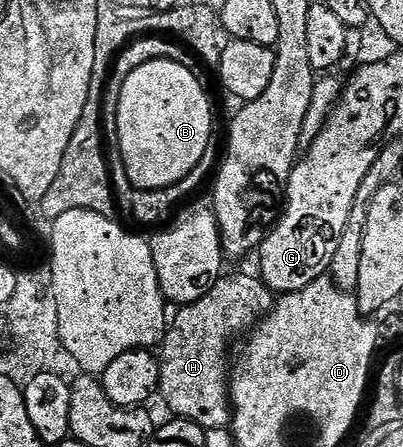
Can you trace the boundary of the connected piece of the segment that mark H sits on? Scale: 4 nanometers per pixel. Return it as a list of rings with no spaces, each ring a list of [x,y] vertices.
[[[257,275],[230,276],[222,279],[191,304],[181,305],[173,313],[157,353],[160,366],[158,392],[160,400],[171,408],[175,417],[191,420],[201,428],[230,428],[232,409],[228,391],[226,351],[238,335],[249,333],[274,306],[276,296]]]

